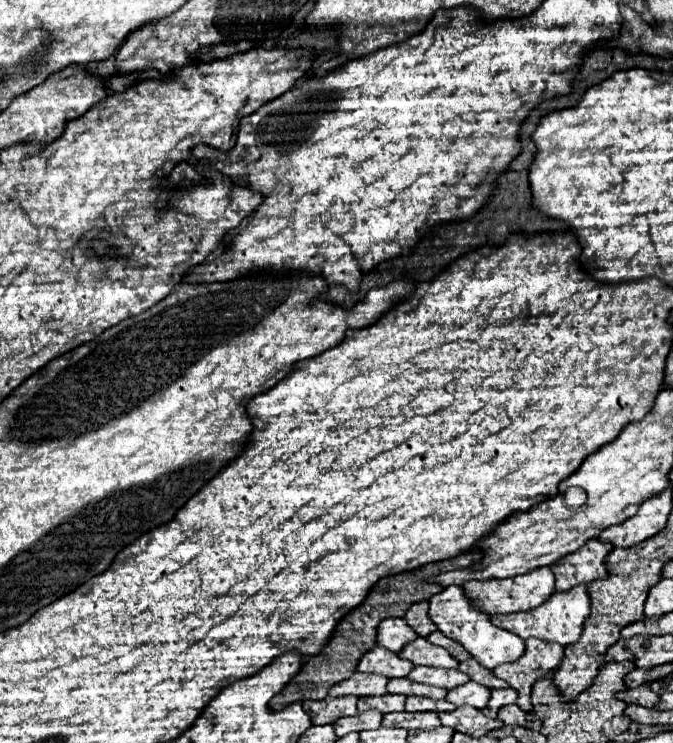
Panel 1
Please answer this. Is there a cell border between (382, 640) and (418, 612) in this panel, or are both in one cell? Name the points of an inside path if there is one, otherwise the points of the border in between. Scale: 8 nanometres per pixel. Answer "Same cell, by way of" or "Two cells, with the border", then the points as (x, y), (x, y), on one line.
Two cells, with the border (404, 617), (405, 622), (407, 622), (407, 624), (409, 624), (411, 628), (415, 629), (416, 635), (418, 635), (418, 637)

